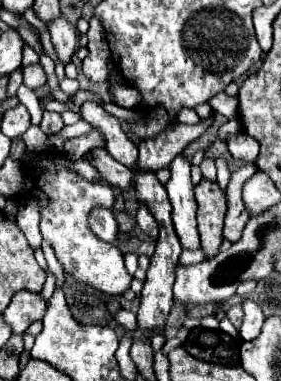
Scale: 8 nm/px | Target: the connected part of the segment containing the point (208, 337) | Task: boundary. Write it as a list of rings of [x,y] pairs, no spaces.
[[[195,327],[189,331],[183,347],[197,359],[217,363],[217,365],[239,365],[239,347],[241,341],[223,333],[221,329],[209,331],[203,327]]]

